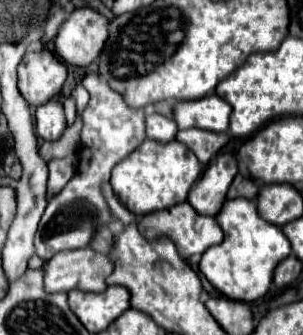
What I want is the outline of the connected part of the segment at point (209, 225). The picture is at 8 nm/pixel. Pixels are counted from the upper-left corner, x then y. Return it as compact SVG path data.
M182 202L178 206L172 206L170 210L158 210L154 214L146 214L140 220L140 232L146 238L158 238L158 236L168 236L182 258L190 258L192 254L202 254L204 250L208 250L214 244L220 244L224 240L224 232L218 226L218 222L212 216L202 216L198 214L188 202Z

